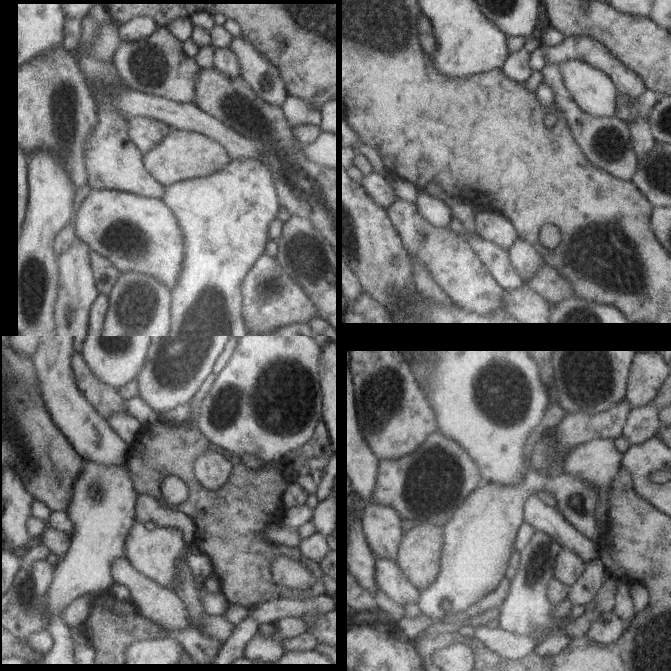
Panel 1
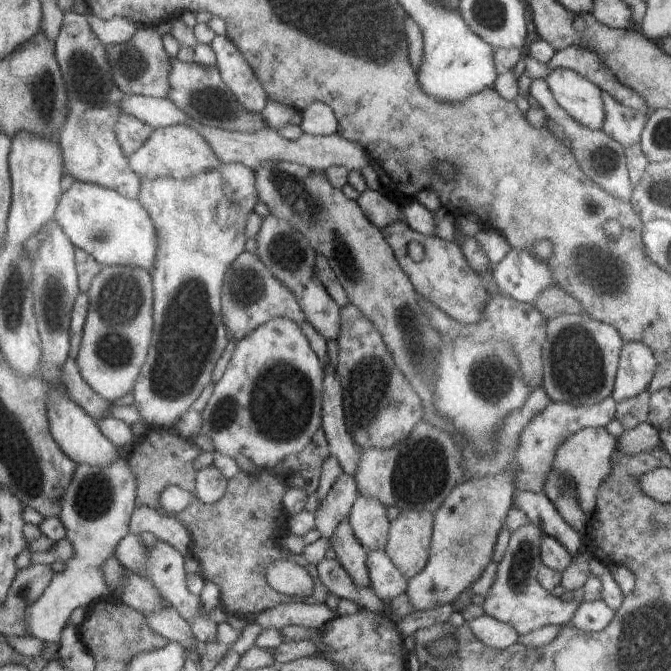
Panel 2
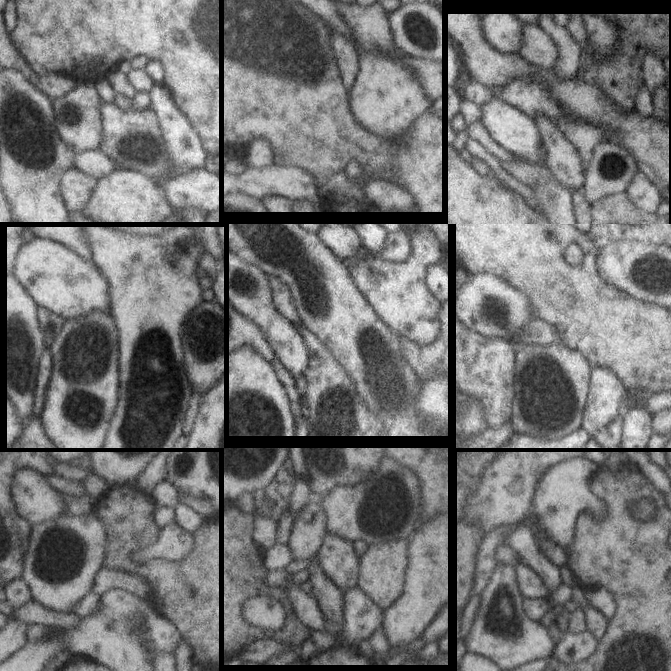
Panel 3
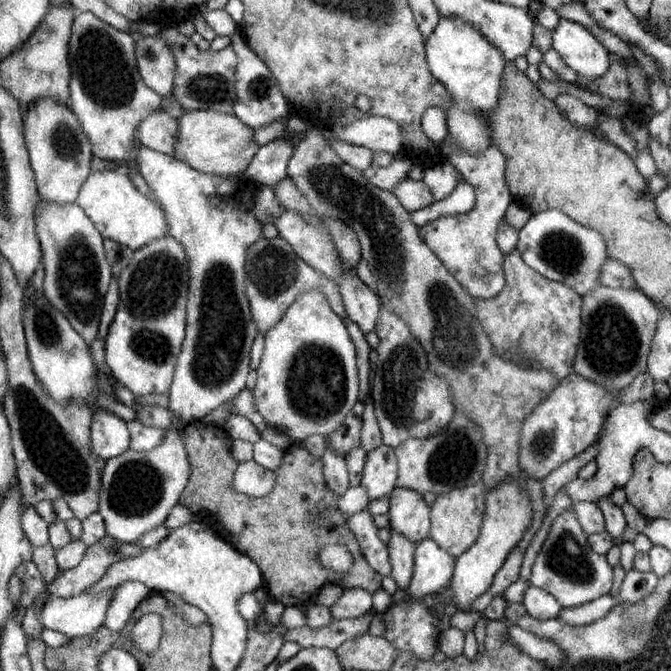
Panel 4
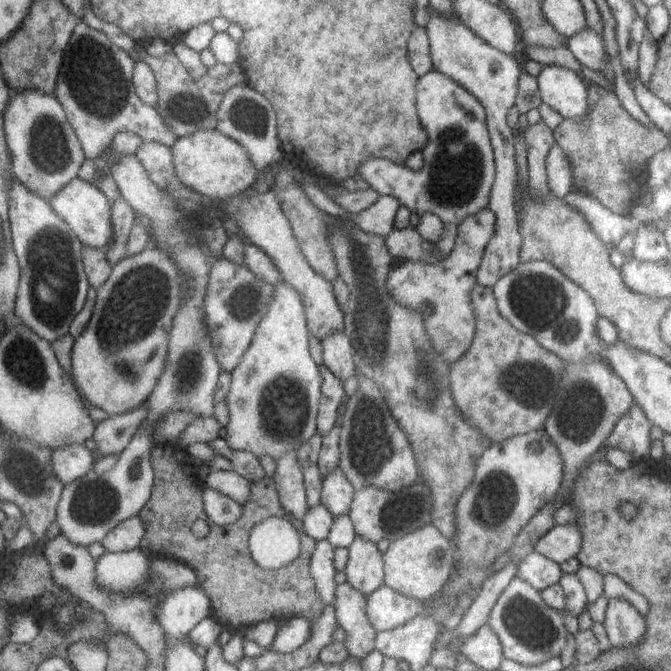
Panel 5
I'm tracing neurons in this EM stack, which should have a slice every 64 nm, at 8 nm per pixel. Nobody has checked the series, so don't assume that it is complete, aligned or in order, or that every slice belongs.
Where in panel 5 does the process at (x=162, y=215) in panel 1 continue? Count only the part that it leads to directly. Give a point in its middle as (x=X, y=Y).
(x=81, y=205)

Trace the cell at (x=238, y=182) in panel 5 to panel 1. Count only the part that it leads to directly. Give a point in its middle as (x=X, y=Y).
(x=184, y=154)

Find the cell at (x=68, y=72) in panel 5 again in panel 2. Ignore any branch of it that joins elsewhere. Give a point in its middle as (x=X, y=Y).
(x=88, y=136)

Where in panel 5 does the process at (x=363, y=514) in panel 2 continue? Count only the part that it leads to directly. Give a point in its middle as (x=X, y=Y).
(x=365, y=566)

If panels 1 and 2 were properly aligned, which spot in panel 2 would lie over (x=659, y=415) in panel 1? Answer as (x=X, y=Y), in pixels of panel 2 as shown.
(x=648, y=400)

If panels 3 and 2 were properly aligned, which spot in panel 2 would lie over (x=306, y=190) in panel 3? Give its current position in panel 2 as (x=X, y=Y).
(x=363, y=163)

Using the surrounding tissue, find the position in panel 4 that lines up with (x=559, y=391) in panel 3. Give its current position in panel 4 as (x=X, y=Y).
(x=623, y=330)

